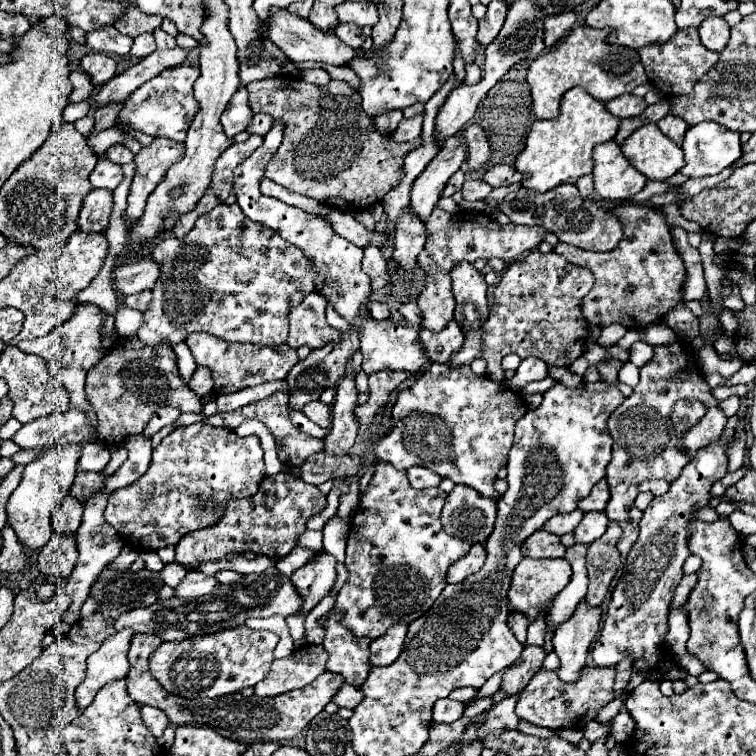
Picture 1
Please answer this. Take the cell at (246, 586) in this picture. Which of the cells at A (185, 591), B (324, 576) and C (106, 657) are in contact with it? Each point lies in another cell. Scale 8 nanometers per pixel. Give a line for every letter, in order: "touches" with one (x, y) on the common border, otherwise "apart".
A: touches (198, 597)
B: touches (297, 592)
C: touches (127, 627)

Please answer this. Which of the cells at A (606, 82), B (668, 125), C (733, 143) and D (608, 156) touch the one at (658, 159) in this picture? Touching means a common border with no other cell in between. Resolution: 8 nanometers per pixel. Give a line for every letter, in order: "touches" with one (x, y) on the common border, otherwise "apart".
A: apart
B: touches (666, 136)
C: touches (683, 158)
D: touches (632, 165)

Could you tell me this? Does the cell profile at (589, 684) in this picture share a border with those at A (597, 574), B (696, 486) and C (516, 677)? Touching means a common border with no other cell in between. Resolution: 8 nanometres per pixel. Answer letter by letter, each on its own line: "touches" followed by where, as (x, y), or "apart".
A: apart
B: touches (605, 666)
C: touches (531, 679)

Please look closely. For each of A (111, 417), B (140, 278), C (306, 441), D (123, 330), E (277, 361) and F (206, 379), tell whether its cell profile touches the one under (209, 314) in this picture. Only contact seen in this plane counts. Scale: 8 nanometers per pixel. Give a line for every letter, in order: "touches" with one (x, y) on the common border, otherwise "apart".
A: touches (154, 344)
B: touches (158, 267)
C: apart
D: touches (141, 325)
E: touches (235, 341)
F: apart

